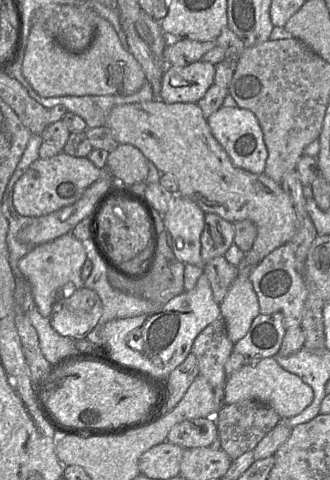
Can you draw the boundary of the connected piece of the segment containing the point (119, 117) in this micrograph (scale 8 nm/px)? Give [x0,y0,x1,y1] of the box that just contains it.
[105,99,297,268]

